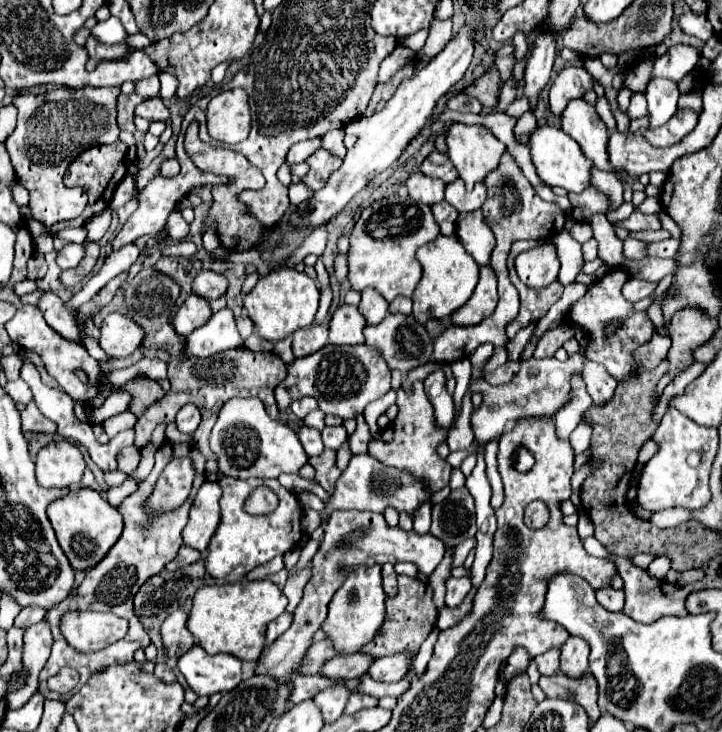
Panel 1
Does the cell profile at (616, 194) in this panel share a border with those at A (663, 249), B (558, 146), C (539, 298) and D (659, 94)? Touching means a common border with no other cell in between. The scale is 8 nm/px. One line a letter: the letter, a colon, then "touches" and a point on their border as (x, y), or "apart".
A: apart
B: touches (590, 175)
C: apart
D: apart

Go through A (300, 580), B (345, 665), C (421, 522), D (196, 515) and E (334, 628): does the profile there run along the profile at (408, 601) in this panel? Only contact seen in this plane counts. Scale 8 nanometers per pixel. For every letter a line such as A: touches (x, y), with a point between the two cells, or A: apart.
A: apart
B: touches (367, 653)
C: apart
D: apart
E: touches (380, 626)

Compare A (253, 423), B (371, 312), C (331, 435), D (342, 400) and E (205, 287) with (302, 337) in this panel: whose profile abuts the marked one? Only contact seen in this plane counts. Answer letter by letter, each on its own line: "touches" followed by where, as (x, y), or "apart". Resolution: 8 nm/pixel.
A: apart
B: apart
C: apart
D: touches (313, 352)
E: apart

